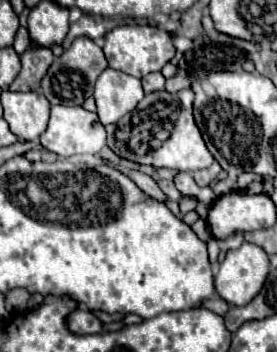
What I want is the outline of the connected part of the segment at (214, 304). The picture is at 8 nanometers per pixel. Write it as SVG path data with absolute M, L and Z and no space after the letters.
M216 295L216 297L212 297L210 301L204 301L202 305L204 305L206 309L210 309L210 311L218 313L218 315L224 315L224 313L228 311L228 307L230 307L230 305L228 305L224 299L220 299L218 295Z

